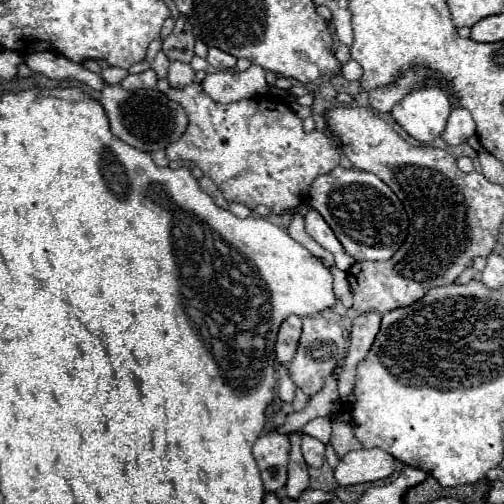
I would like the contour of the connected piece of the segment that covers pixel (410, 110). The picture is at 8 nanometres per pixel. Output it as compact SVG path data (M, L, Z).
M440 89L410 91L394 109L396 123L416 141L432 143L446 129L452 103Z

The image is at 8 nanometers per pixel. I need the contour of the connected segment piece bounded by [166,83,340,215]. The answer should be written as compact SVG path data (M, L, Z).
M192 83L184 89L168 89L166 97L180 103L188 115L188 127L184 135L166 147L166 157L170 161L192 161L220 187L226 201L236 201L250 209L256 205L266 205L274 215L286 215L292 213L294 207L306 203L308 189L318 175L332 171L340 163L340 149L334 147L334 139L318 129L306 133L302 119L284 101L272 101L272 97L256 97L222 105L212 101L200 83Z

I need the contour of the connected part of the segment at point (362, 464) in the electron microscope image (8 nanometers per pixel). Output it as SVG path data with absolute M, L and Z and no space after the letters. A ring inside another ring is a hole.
M360 449L346 453L334 477L340 485L356 485L378 481L394 473L394 457L382 449Z

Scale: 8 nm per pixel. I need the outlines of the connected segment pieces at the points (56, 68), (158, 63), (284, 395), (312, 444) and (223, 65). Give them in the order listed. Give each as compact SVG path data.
M38 51L26 57L26 65L36 71L42 73L50 79L74 79L80 83L86 83L88 87L100 91L100 87L106 87L106 83L102 81L100 75L84 69L82 65L76 65L72 61L68 61L64 55L56 53L56 51Z
M160 51L158 55L156 55L156 59L152 61L152 69L156 71L156 75L158 75L158 79L166 79L166 73L168 73L168 65L170 65L170 61L168 61L168 57Z
M280 365L278 367L278 397L286 403L290 403L294 399L294 393L296 393L296 385L294 381L290 379L290 373L288 373L288 367L286 365Z
M304 435L302 437L302 455L304 455L304 461L308 463L308 467L322 467L324 463L324 443L310 437L310 435Z
M210 47L210 49L208 49L206 61L208 61L212 67L216 67L216 69L232 69L232 67L236 65L236 57L232 57L232 55L216 49L216 47Z

